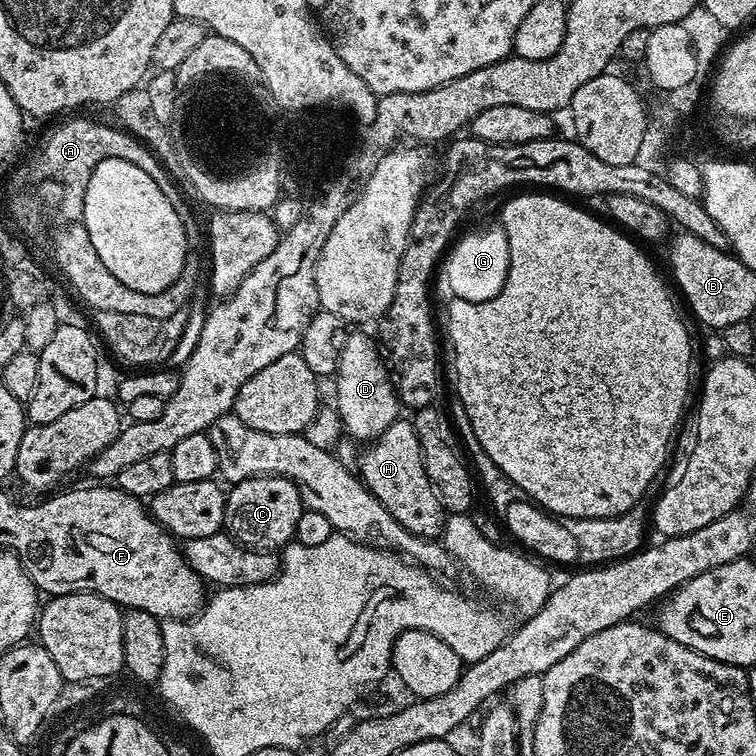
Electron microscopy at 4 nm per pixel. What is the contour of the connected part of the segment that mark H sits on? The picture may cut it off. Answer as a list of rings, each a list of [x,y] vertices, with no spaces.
[[[399,418],[388,427],[382,435],[367,445],[364,457],[360,460],[359,479],[390,510],[390,514],[410,534],[426,536],[429,538],[439,537],[444,528],[446,513],[440,495],[430,482],[430,478],[424,469],[424,459],[420,453],[420,443],[416,437],[416,431],[411,419]]]

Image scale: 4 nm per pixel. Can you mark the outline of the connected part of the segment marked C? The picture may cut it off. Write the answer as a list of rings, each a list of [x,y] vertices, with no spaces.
[[[255,476],[231,485],[224,497],[224,528],[247,548],[280,550],[293,543],[298,518],[305,512],[298,486],[284,476]]]

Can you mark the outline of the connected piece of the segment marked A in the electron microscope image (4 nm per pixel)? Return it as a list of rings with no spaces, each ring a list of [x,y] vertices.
[[[68,120],[60,124],[44,140],[40,153],[36,156],[36,172],[51,183],[64,187],[64,211],[61,217],[69,221],[79,221],[84,215],[84,199],[86,186],[90,182],[90,174],[106,158],[118,158],[126,162],[134,162],[138,170],[152,168],[152,172],[160,172],[164,167],[156,153],[140,143],[136,137],[119,126],[111,128],[108,124],[99,124],[96,120]]]

